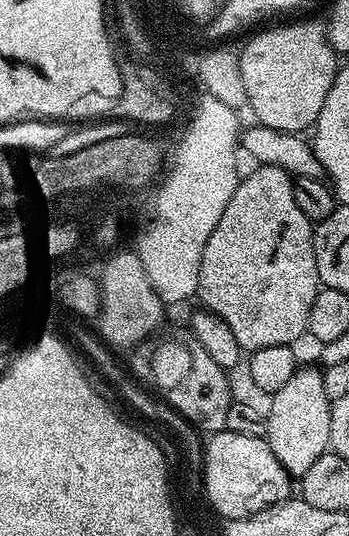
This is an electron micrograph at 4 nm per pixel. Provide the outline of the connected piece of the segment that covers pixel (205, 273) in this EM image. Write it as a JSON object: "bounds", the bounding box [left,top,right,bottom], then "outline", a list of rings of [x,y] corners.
{"bounds":[196,164,322,350],"outline":[[[269,164],[253,169],[236,185],[230,202],[226,202],[226,210],[222,210],[222,218],[218,218],[218,226],[214,226],[202,250],[196,287],[198,300],[204,303],[201,305],[234,330],[234,338],[238,338],[244,350],[295,345],[296,339],[305,335],[310,306],[314,306],[314,298],[322,287],[314,262],[314,224],[306,218],[306,214],[302,214],[298,202],[294,202],[293,177],[286,170]]]}

